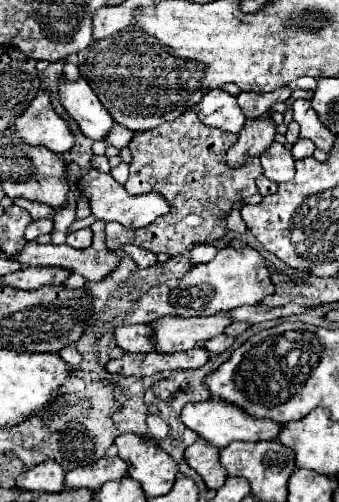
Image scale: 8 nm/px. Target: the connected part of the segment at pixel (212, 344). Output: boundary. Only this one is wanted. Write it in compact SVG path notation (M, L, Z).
M219 334L219 336L211 338L211 340L207 340L203 346L209 350L209 354L221 354L221 352L225 352L227 348L231 348L231 344L233 344L233 342L235 342L235 338L233 338L233 336Z

